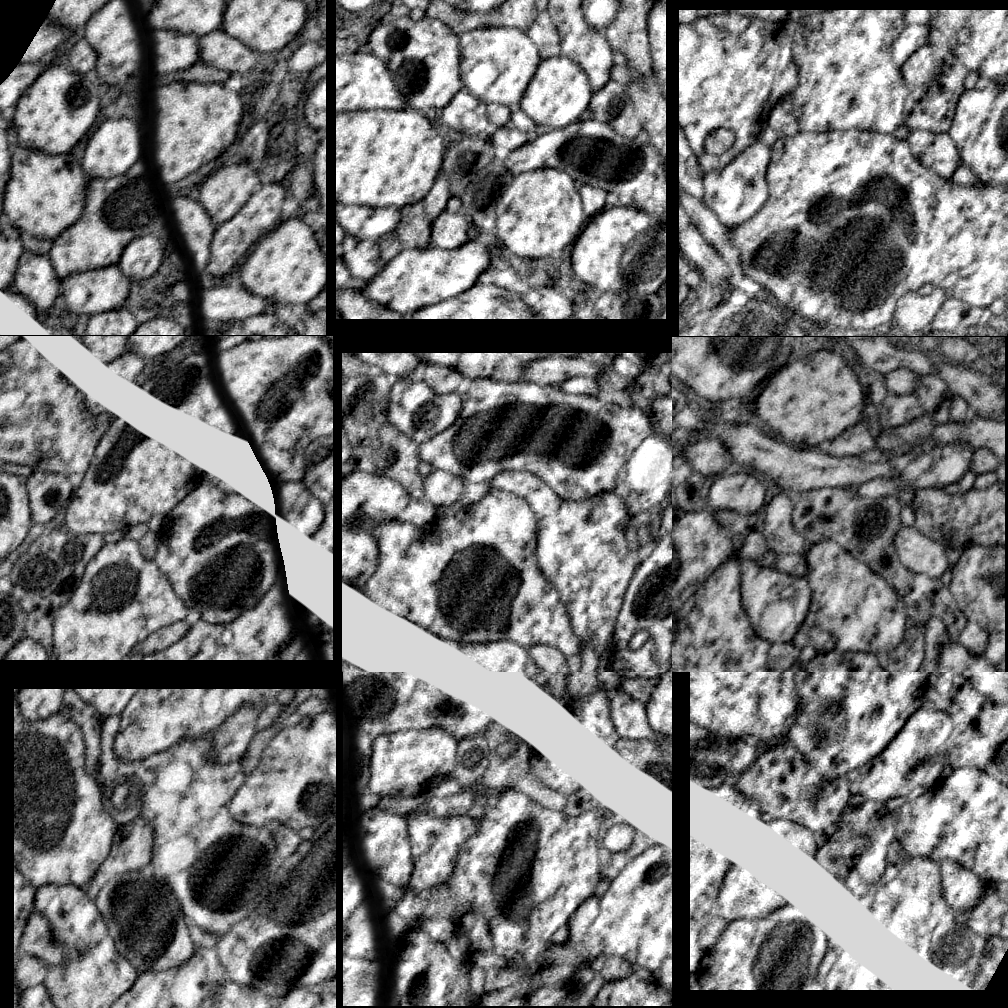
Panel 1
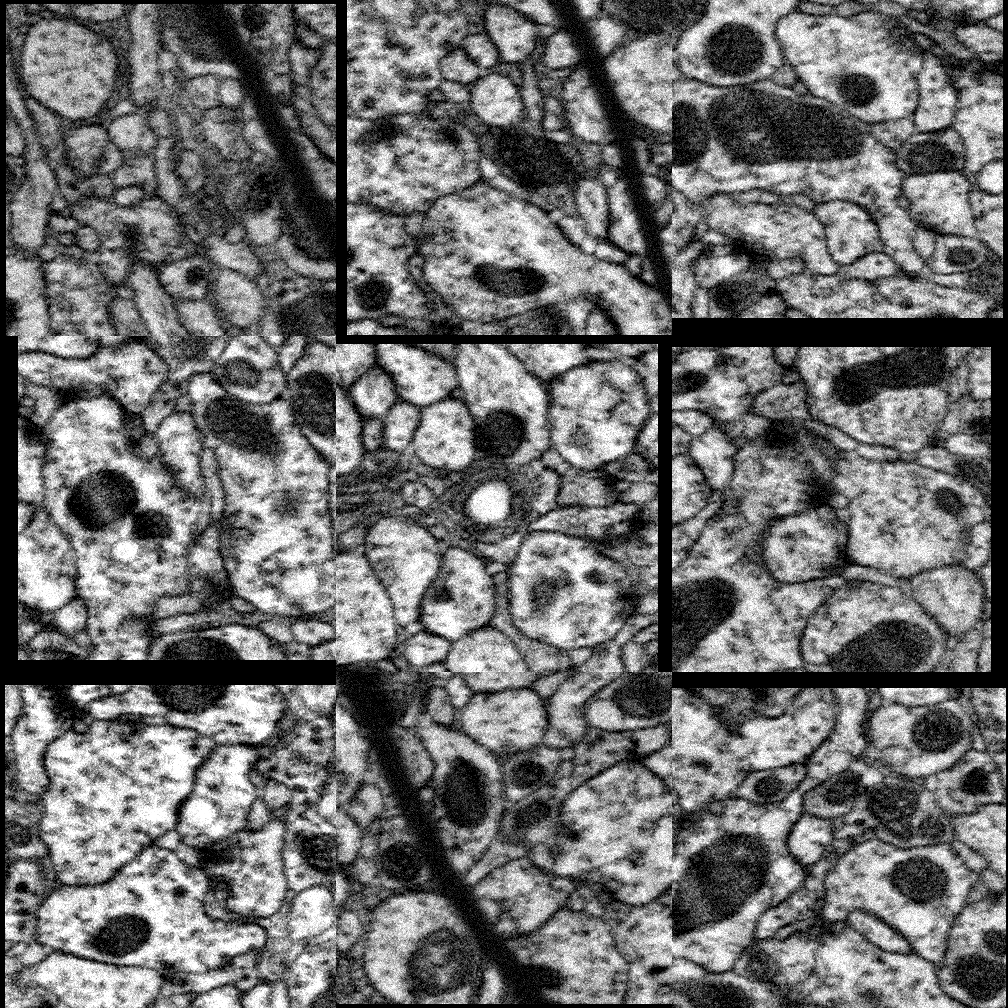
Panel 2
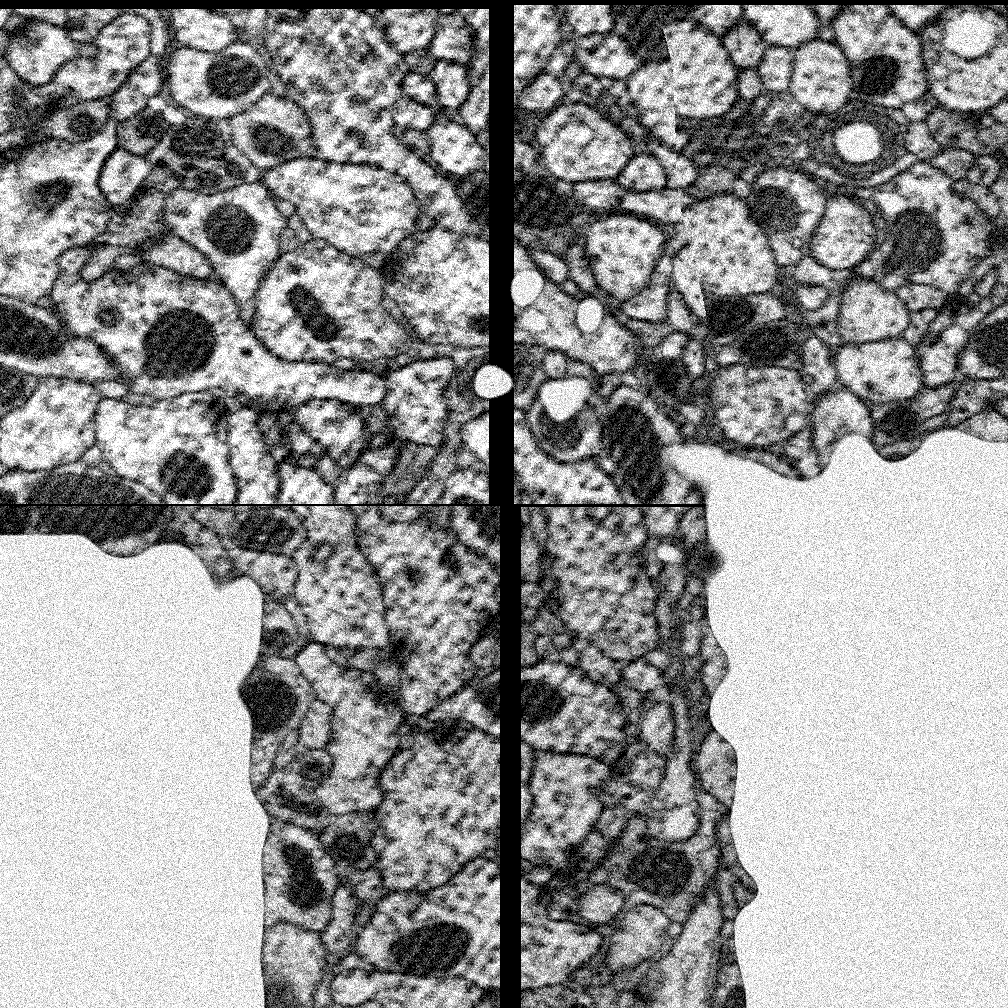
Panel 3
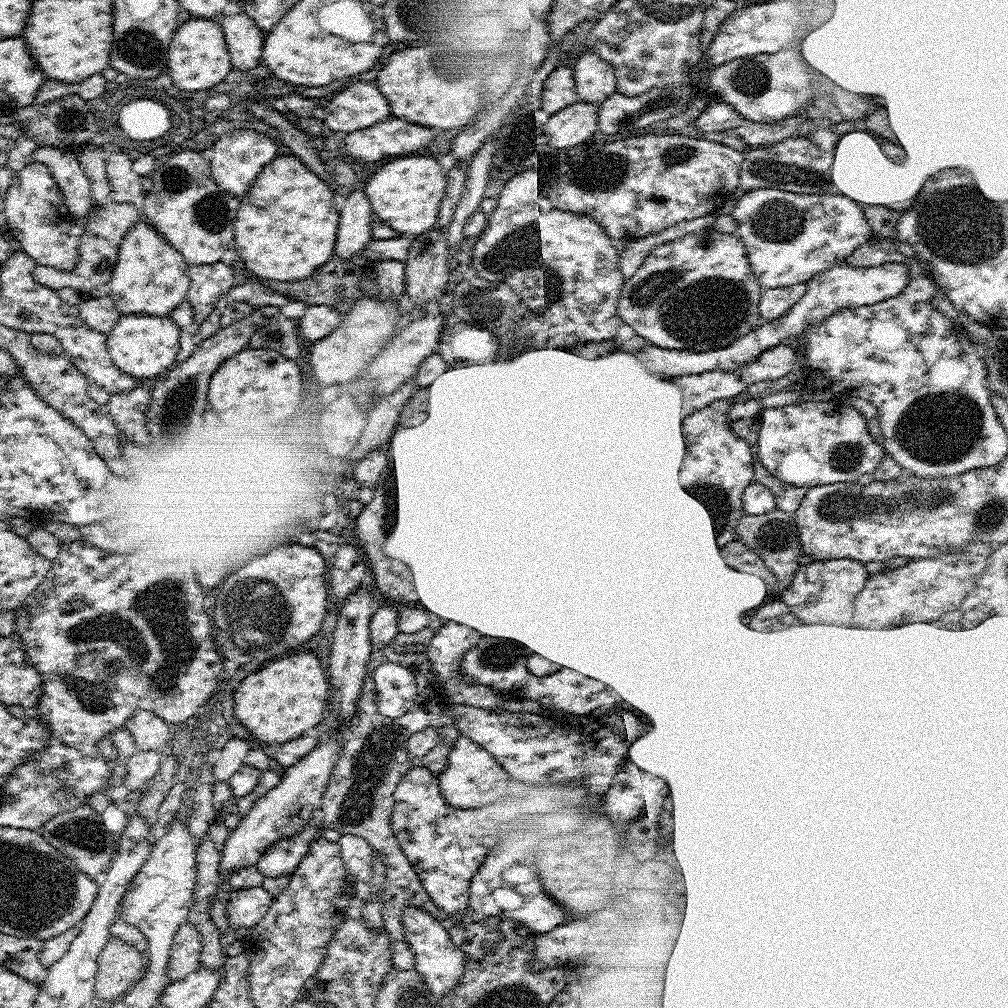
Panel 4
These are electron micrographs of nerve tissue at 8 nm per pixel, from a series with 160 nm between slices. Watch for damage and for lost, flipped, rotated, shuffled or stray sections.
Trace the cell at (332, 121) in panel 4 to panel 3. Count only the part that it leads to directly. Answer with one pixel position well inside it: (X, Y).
(644, 173)

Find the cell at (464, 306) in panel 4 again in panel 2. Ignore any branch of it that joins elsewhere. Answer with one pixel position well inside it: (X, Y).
(191, 338)

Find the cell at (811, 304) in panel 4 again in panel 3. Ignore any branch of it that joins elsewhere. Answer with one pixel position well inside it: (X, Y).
(170, 335)

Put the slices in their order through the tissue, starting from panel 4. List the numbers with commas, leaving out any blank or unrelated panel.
4, 1, 2, 3

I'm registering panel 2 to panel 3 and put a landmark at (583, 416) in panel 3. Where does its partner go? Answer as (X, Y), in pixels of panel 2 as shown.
(274, 371)

